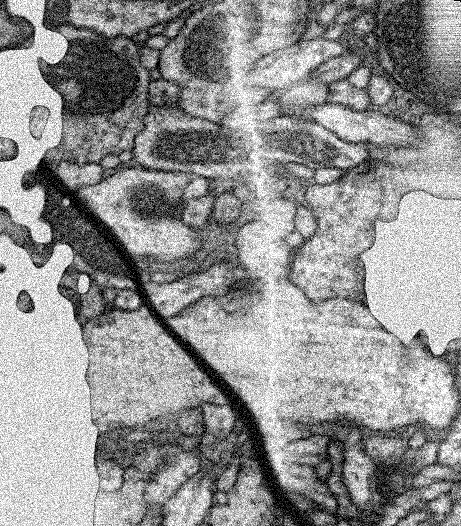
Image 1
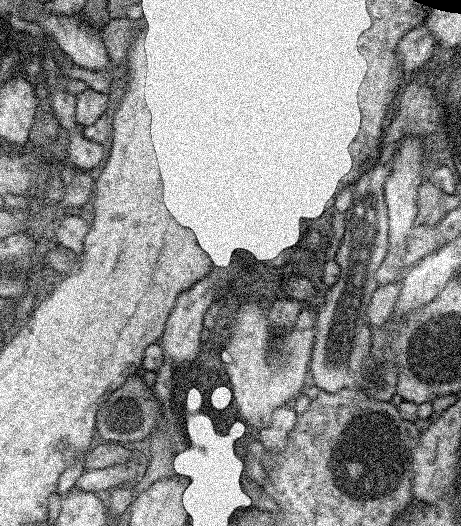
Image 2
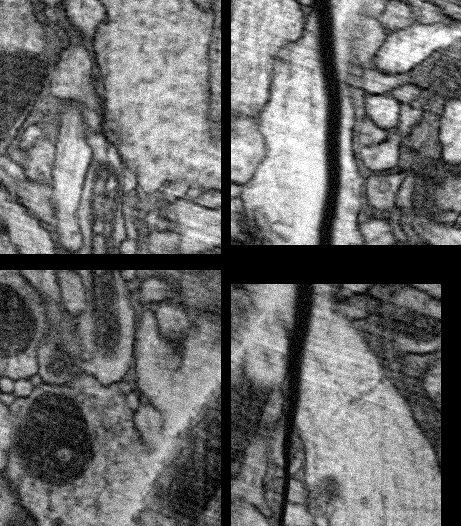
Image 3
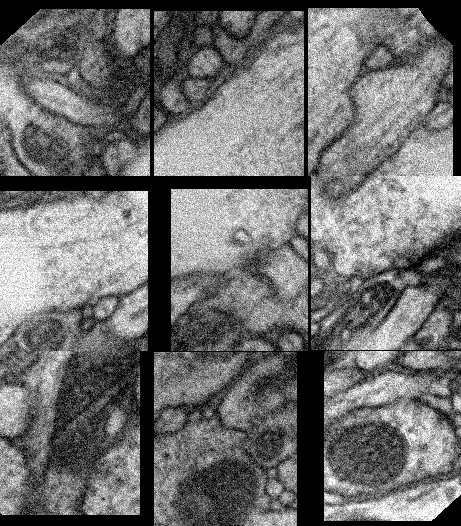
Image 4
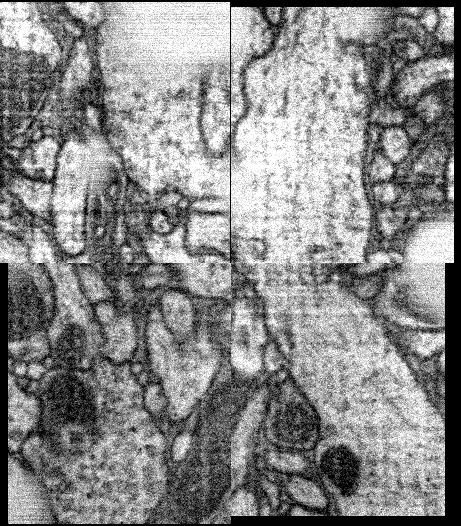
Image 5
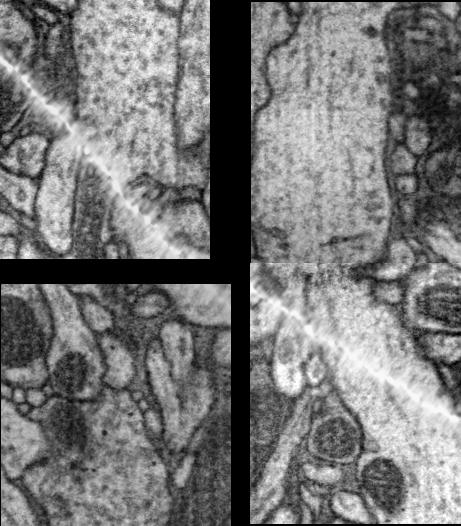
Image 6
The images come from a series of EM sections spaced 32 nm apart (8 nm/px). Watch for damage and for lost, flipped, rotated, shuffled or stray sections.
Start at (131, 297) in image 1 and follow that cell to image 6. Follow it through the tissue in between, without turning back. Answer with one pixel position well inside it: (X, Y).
(316, 372)

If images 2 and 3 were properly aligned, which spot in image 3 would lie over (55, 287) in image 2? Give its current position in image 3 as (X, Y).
(363, 333)

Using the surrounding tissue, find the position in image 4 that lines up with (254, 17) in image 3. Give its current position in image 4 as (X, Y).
(392, 110)

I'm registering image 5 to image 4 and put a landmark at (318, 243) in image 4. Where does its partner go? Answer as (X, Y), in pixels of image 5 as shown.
(185, 189)

